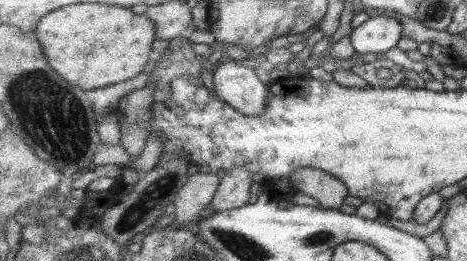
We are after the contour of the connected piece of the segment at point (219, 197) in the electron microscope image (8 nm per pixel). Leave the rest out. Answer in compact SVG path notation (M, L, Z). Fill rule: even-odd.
M249 165L227 170L211 204L214 212L219 213L246 206L251 198L249 190L253 183L253 173Z

